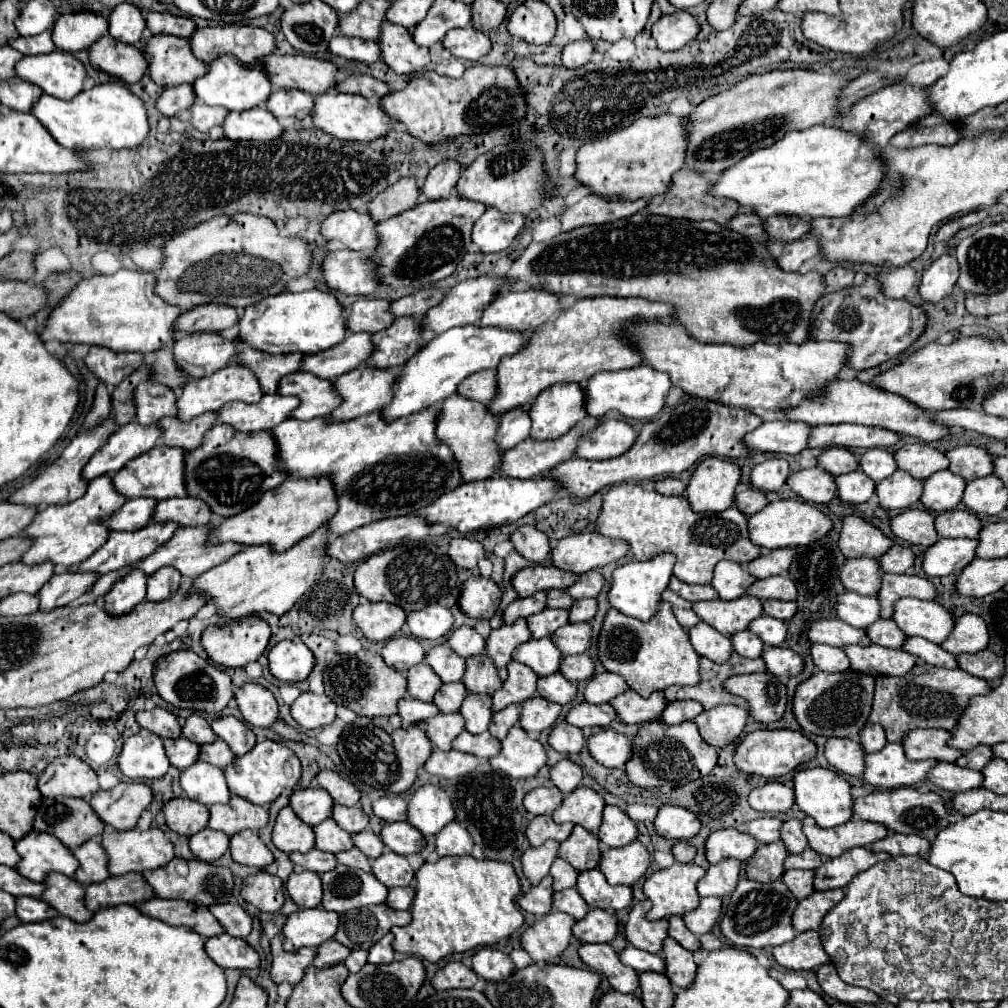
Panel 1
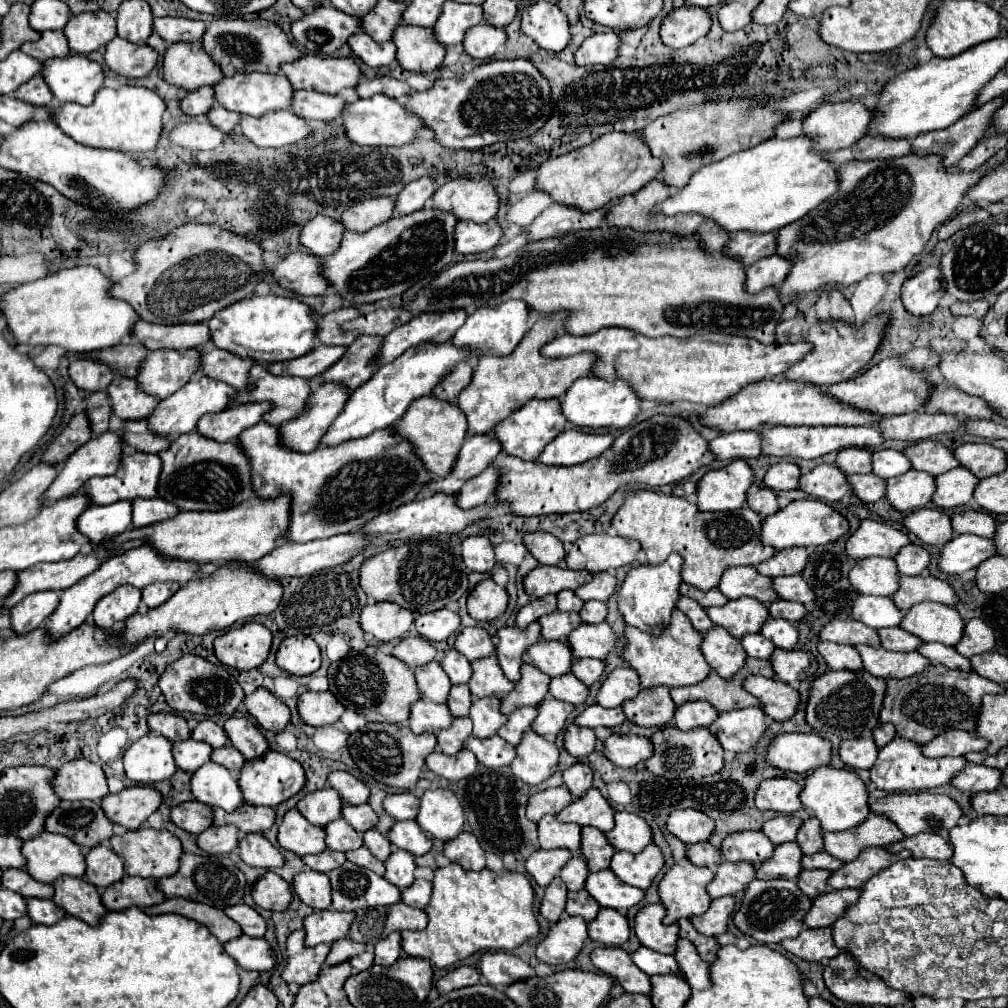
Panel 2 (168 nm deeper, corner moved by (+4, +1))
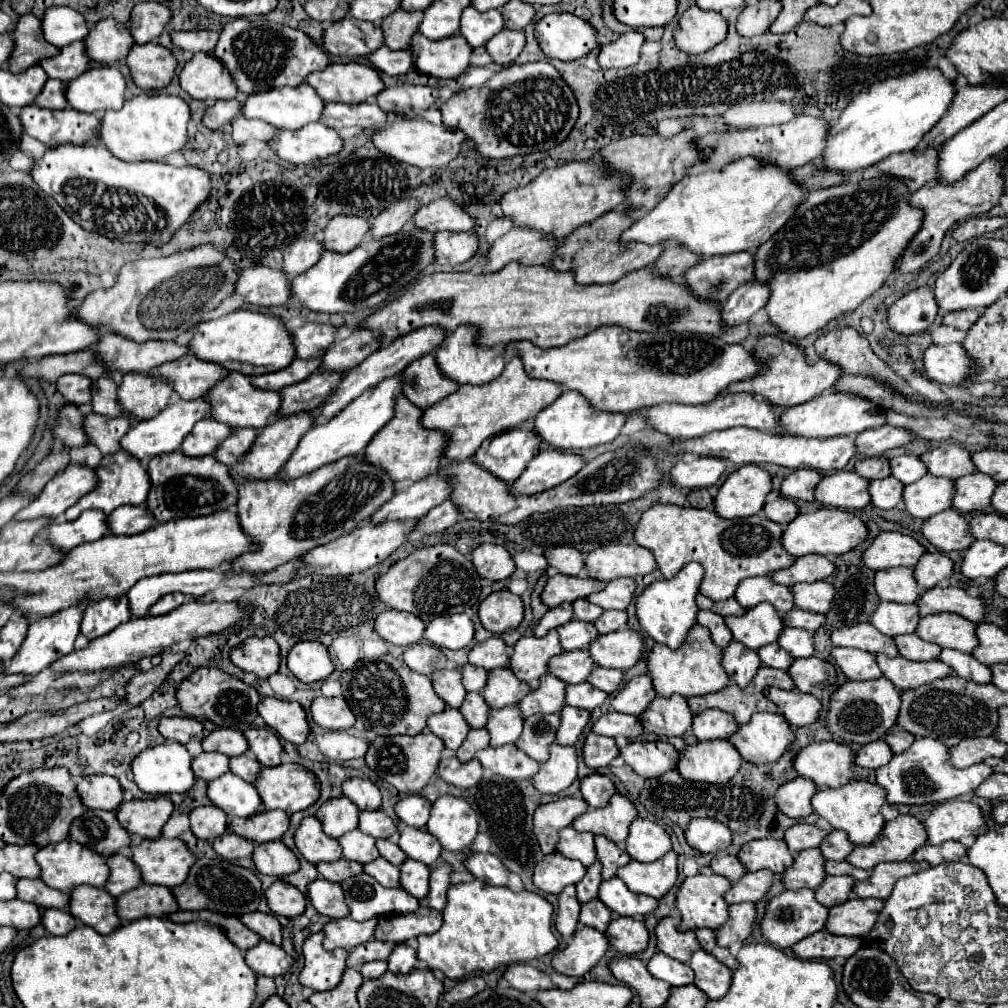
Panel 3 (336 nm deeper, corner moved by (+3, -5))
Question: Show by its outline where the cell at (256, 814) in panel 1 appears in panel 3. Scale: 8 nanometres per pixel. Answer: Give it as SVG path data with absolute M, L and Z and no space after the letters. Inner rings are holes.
M281 810L259 812L249 818L231 818L229 828L235 834L245 836L255 844L261 844L261 842L279 840L283 832L289 828L289 816Z

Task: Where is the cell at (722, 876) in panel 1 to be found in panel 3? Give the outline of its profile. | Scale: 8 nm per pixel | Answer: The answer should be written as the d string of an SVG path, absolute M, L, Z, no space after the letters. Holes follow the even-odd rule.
M771 870L749 872L749 874L745 874L745 878L739 878L737 882L733 882L731 890L725 892L725 902L729 902L729 904L757 902L767 894L773 878L775 876Z

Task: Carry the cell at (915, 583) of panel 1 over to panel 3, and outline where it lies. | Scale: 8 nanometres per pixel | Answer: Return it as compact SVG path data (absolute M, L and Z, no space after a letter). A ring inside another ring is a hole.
M935 586L935 588L925 590L921 598L917 600L917 608L921 610L921 616L939 614L939 612L955 612L975 624L979 624L985 614L983 602L979 598L973 598L965 590L953 588L953 586L945 586L945 588Z

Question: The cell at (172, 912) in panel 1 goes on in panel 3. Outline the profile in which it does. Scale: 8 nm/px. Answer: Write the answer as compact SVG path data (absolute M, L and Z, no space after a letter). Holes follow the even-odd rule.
M177 910L173 914L167 916L173 922L193 922L193 920L203 920L207 924L219 926L223 930L227 930L227 938L241 948L243 952L255 944L259 944L259 936L255 932L251 932L249 928L245 928L235 916L225 916L225 914L217 914L211 910L195 910L195 912L185 912L185 910Z

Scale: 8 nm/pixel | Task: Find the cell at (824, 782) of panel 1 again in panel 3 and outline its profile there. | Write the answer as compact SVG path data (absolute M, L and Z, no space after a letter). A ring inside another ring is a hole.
M851 780L839 788L819 788L811 800L813 812L825 818L833 828L847 832L853 844L871 844L879 836L883 828L883 816L879 808L885 804L885 790L877 784L869 784L865 780Z

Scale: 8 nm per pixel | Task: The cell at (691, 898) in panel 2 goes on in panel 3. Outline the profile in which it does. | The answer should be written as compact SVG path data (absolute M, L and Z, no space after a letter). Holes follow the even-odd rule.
M717 874L687 876L677 890L675 906L681 912L679 930L719 928L727 920L727 902L723 894L731 882Z

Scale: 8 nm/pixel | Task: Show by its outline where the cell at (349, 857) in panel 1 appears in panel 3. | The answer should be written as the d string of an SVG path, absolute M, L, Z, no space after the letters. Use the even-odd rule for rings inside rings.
M375 858L373 862L363 864L363 872L371 874L381 886L389 886L389 888L399 886L399 868L389 864L385 858Z

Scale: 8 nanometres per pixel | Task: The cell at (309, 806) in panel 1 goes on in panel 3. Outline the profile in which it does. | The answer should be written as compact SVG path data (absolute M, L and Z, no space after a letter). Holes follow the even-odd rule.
M345 796L323 802L321 808L315 812L315 818L319 818L319 822L323 824L323 832L331 838L339 838L345 832L355 830L357 816L359 816L359 808Z

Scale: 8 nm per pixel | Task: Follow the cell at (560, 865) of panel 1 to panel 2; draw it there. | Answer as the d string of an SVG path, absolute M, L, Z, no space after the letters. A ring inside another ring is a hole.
M580 854L580 856L574 856L574 858L560 870L560 878L566 882L566 886L568 886L570 892L582 890L584 884L586 884L586 878L588 878L586 858L584 858L582 854Z

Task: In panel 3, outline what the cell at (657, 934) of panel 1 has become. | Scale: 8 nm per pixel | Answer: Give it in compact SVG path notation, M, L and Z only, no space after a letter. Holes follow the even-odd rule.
M667 916L657 922L657 926L655 926L657 948L659 948L659 952L687 964L691 954L695 950L699 950L701 946L695 938L695 932L679 932L677 926L679 926L677 916Z

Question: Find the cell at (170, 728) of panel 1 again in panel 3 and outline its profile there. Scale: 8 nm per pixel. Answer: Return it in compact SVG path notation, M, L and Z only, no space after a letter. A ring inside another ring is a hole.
M175 716L175 718L161 718L159 720L159 732L165 740L177 740L179 744L187 744L189 740L203 738L203 726L195 718L187 716Z

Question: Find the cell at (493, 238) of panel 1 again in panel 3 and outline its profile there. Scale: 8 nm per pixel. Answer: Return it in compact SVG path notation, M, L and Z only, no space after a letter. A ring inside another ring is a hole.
M441 232L435 238L435 256L439 264L463 264L479 250L479 238L475 232L449 234Z

